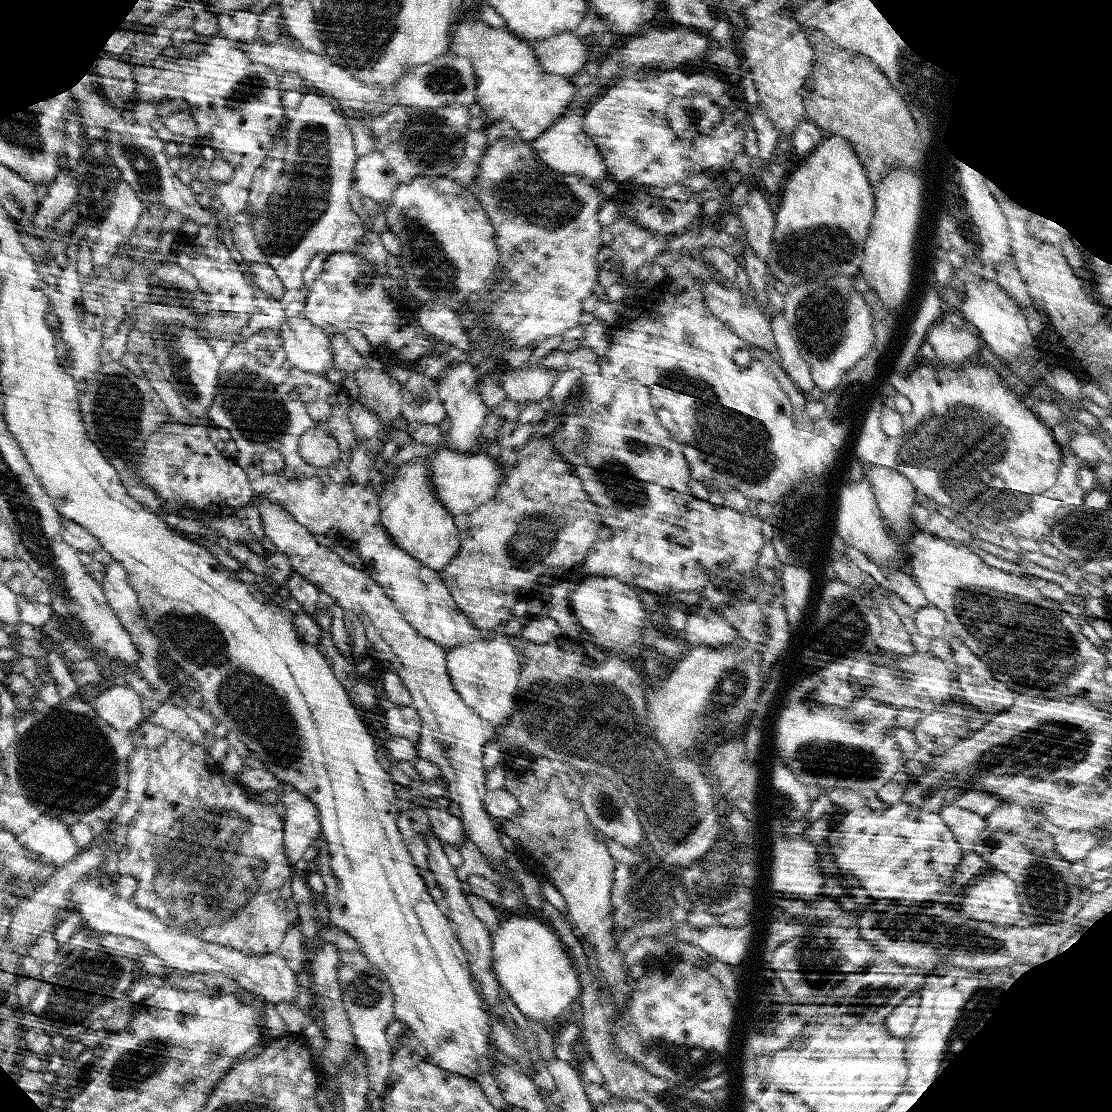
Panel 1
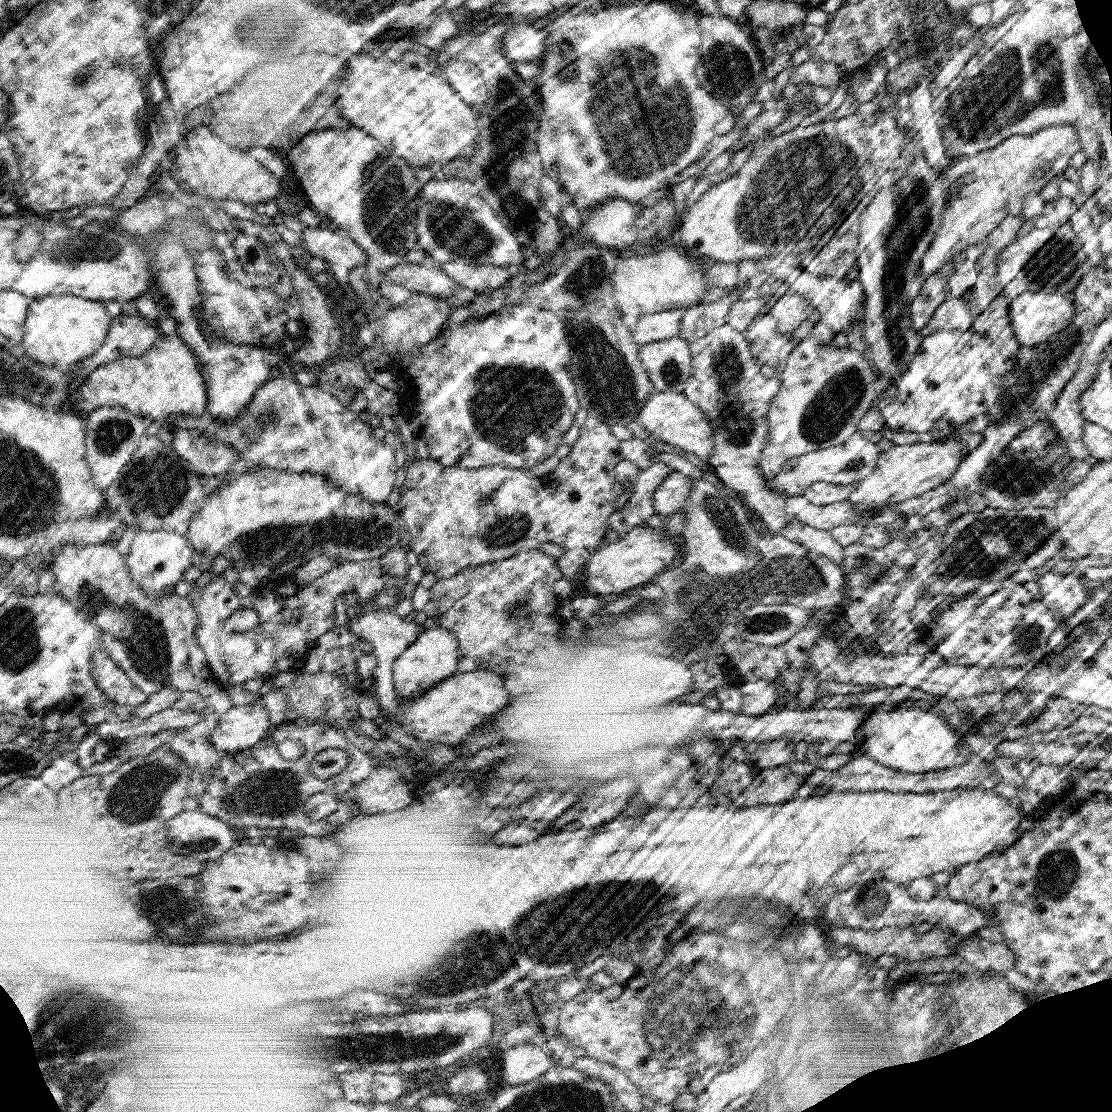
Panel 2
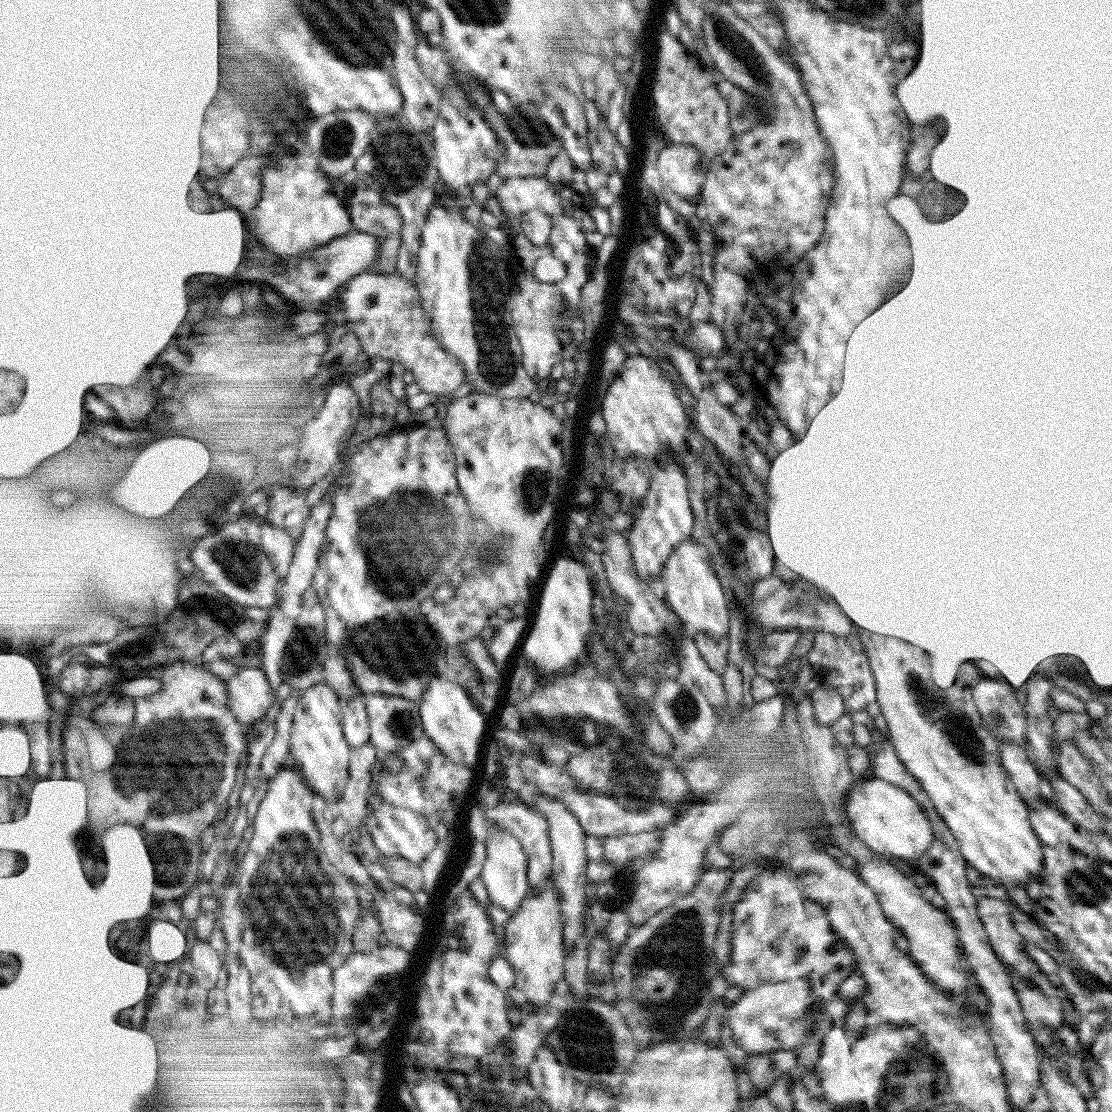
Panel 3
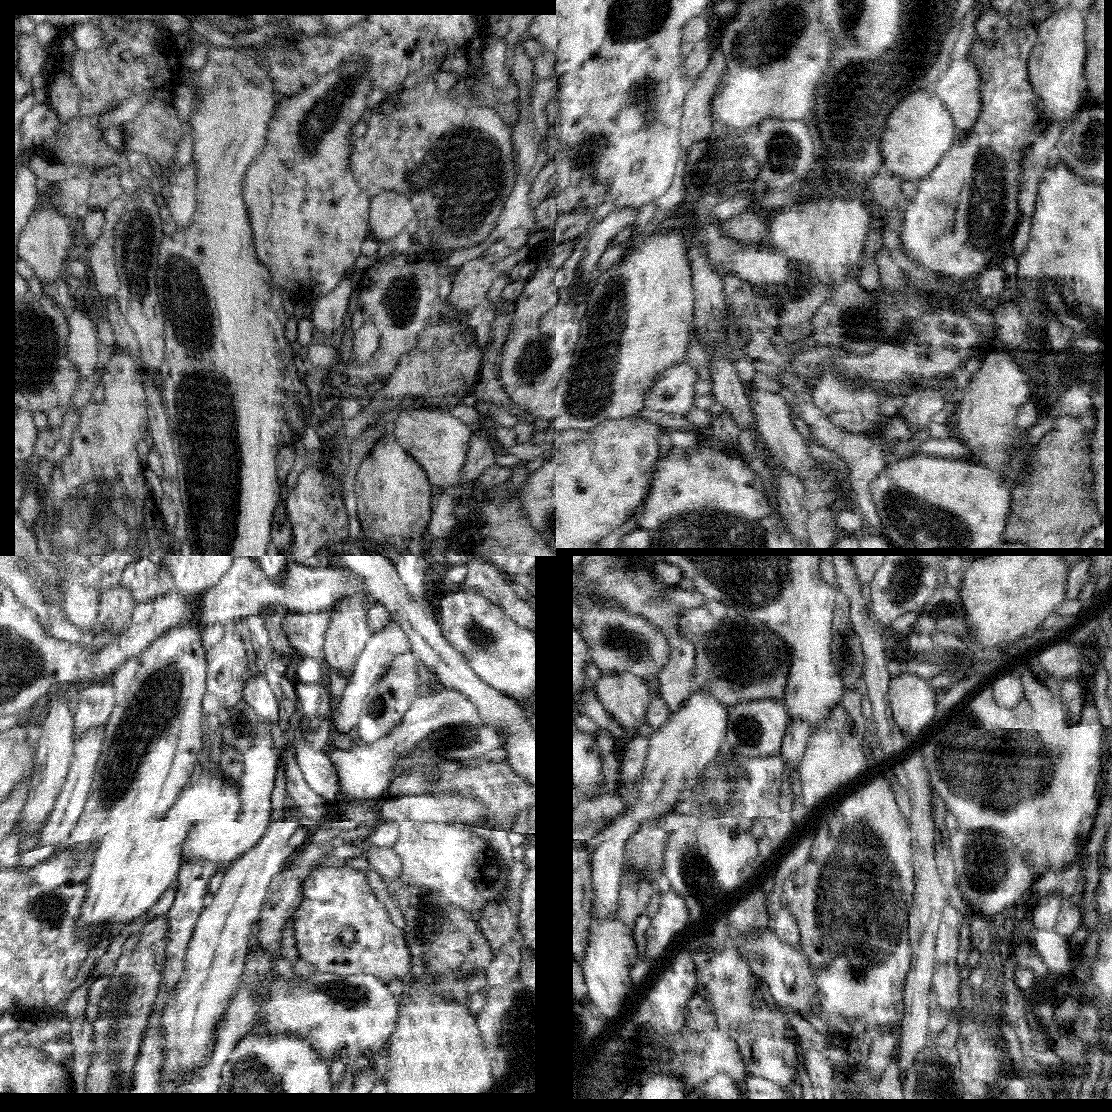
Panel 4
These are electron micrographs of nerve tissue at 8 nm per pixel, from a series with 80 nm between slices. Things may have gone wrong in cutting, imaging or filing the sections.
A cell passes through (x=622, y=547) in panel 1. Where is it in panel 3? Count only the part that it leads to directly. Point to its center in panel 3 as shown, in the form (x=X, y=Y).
(x=508, y=458)

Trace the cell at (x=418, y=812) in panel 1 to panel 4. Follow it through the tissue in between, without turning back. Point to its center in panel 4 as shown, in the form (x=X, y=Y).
(x=246, y=649)

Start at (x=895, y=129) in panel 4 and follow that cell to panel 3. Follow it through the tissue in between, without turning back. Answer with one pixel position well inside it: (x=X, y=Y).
(x=210, y=128)

